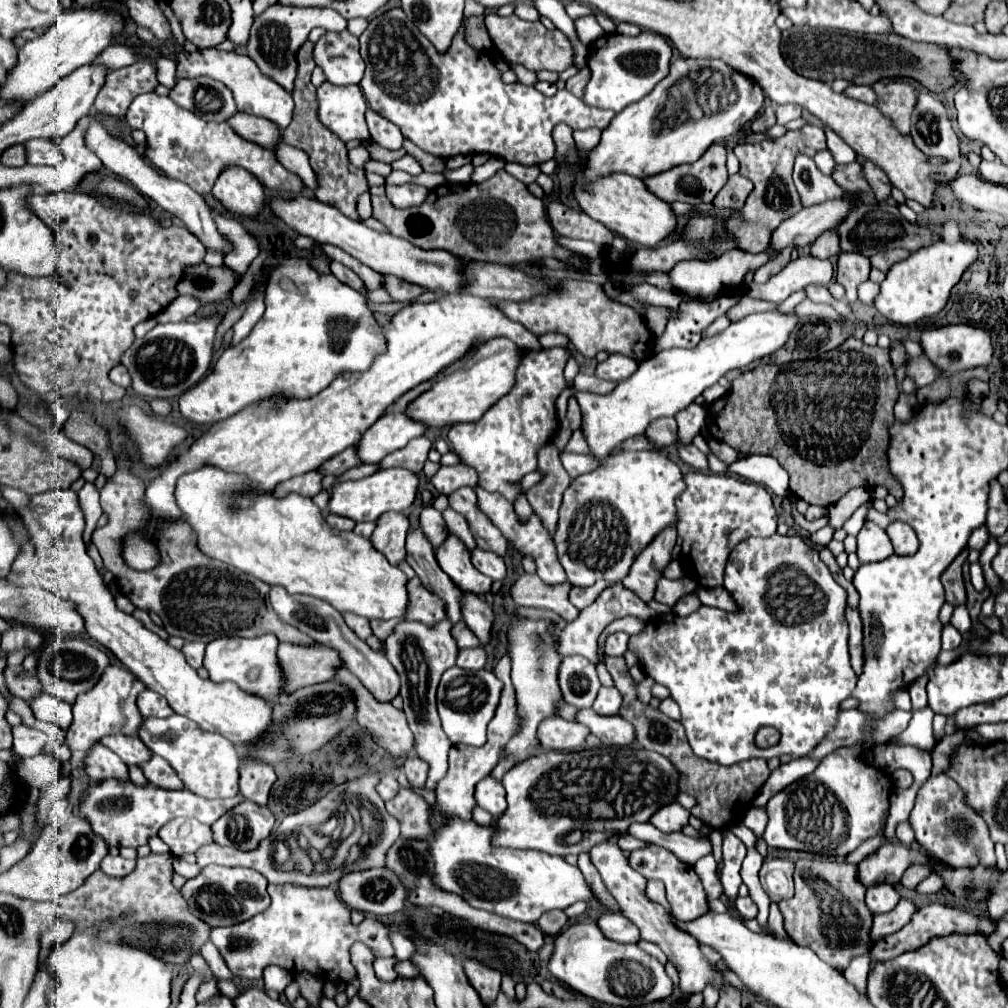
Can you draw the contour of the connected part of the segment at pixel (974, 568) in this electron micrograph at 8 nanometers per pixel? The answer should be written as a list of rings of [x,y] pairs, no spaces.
[[[979,562],[971,564],[971,583],[979,592],[987,587],[985,578],[983,578],[983,572],[981,572],[981,566],[979,566]]]

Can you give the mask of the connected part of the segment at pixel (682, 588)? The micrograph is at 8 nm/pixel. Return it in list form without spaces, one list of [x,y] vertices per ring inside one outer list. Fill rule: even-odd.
[[[659,578],[657,580],[657,590],[655,590],[655,600],[673,606],[681,596],[693,592],[695,584],[689,578],[679,578],[679,580],[667,580]]]

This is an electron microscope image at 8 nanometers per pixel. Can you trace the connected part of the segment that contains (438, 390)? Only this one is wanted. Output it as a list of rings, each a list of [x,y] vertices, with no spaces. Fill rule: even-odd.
[[[495,336],[495,340],[487,340],[487,344],[481,344],[481,348],[463,368],[453,374],[447,374],[445,378],[435,382],[431,390],[423,392],[413,402],[409,402],[405,410],[407,418],[413,418],[415,422],[427,428],[443,428],[479,420],[485,410],[495,404],[501,396],[505,396],[515,384],[515,368],[519,356],[521,348],[505,336]]]

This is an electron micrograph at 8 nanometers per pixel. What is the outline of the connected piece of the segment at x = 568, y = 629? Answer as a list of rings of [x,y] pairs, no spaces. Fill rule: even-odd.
[[[615,584],[607,590],[601,592],[601,596],[591,604],[587,606],[573,622],[569,622],[565,626],[565,630],[559,634],[559,652],[561,656],[573,656],[573,654],[581,654],[585,658],[589,658],[593,664],[599,664],[599,658],[597,658],[597,640],[601,636],[601,632],[617,618],[625,618],[625,616],[635,616],[639,620],[649,620],[655,616],[655,610],[651,610],[643,600],[639,600],[639,596],[635,596],[629,588],[625,588],[623,584]]]

